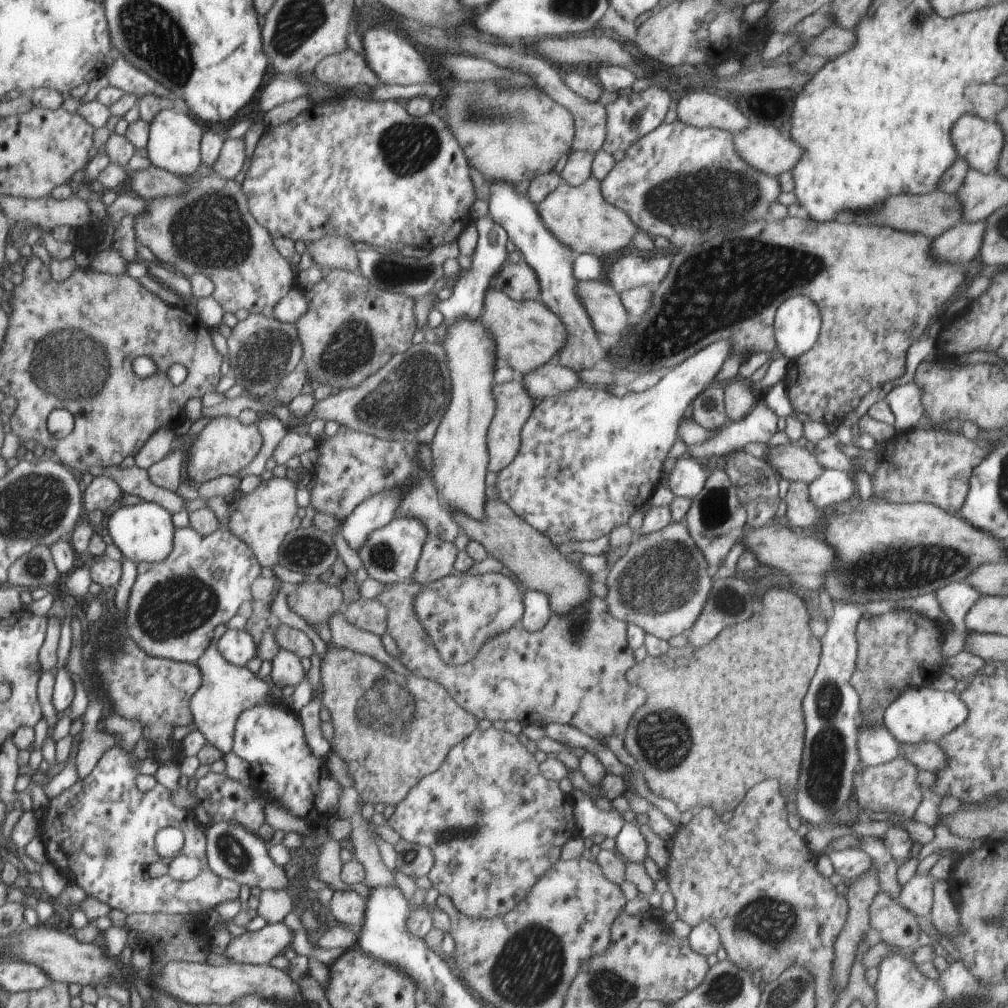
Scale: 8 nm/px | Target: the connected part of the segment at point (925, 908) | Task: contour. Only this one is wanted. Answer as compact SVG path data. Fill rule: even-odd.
M915 875L901 887L898 902L916 916L928 916L933 911L933 885L935 879Z

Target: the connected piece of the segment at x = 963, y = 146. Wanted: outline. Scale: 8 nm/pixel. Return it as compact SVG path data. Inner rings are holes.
M967 113L954 124L951 140L960 158L971 169L982 173L997 170L1004 146L1004 130L1000 123Z

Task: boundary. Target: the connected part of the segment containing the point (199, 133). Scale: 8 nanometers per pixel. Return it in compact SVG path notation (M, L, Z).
M162 110L150 122L148 158L151 165L166 170L175 176L189 178L202 170L202 142L206 135L206 126L190 114L190 110Z

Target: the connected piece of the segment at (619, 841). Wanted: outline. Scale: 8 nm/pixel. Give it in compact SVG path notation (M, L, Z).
M628 817L616 838L616 853L622 860L643 863L647 855L646 838L639 825Z

